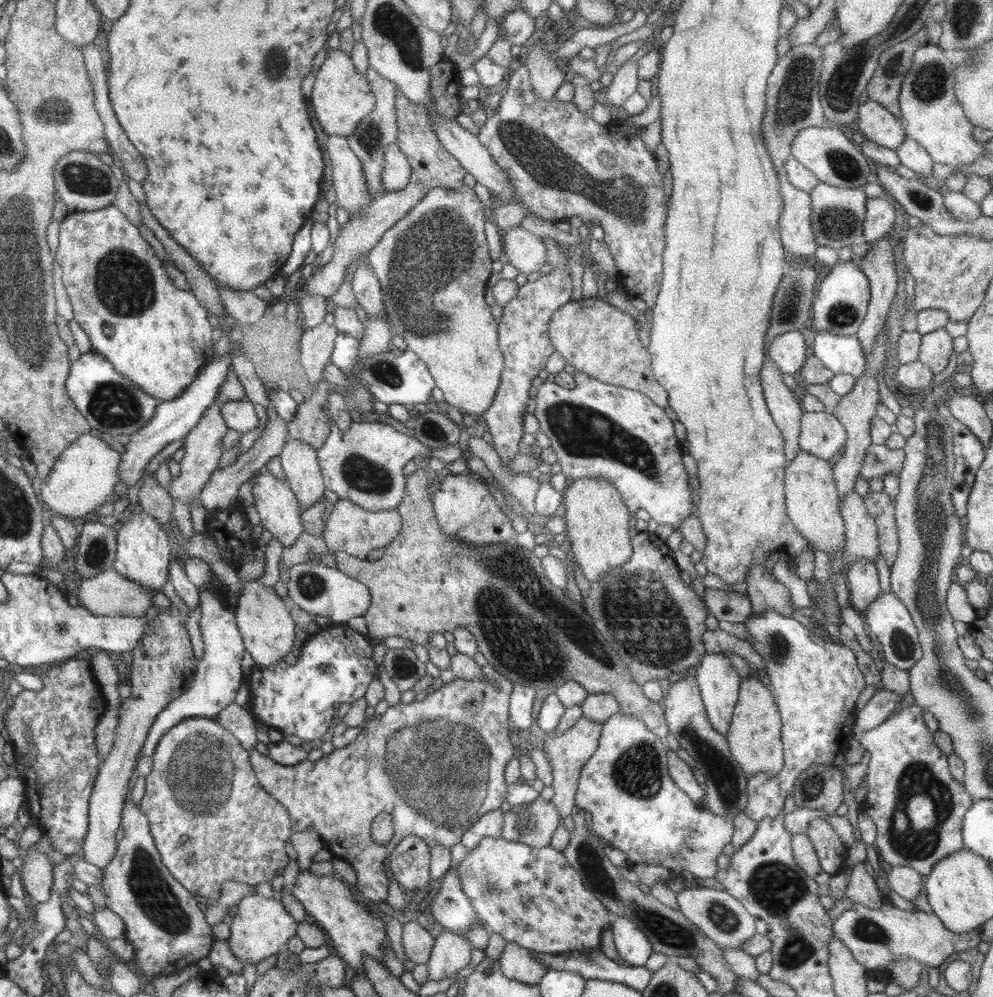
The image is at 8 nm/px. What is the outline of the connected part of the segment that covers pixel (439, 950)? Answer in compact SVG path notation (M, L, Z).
M447 929L442 931L435 939L427 962L429 980L439 981L451 974L457 974L470 962L470 952L474 949L464 935Z

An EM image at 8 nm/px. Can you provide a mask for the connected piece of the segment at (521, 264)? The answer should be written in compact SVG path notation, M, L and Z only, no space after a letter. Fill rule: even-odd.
M520 225L501 231L503 251L508 262L523 275L538 272L547 262L543 239L531 234Z

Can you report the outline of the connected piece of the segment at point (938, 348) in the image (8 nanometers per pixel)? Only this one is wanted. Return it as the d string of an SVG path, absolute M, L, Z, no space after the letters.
M945 328L924 334L919 348L919 361L923 362L933 374L942 372L952 356L952 336Z

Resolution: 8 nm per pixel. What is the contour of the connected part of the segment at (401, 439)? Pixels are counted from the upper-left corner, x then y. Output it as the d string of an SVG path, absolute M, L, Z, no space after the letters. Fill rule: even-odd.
M330 418L330 434L326 442L317 451L317 459L321 468L325 488L336 492L340 499L348 499L361 506L364 510L379 511L398 509L403 501L407 477L404 476L404 466L409 460L415 460L418 454L428 454L426 446L418 439L408 437L406 433L396 431L388 423L380 421L351 424L350 428L341 431Z

